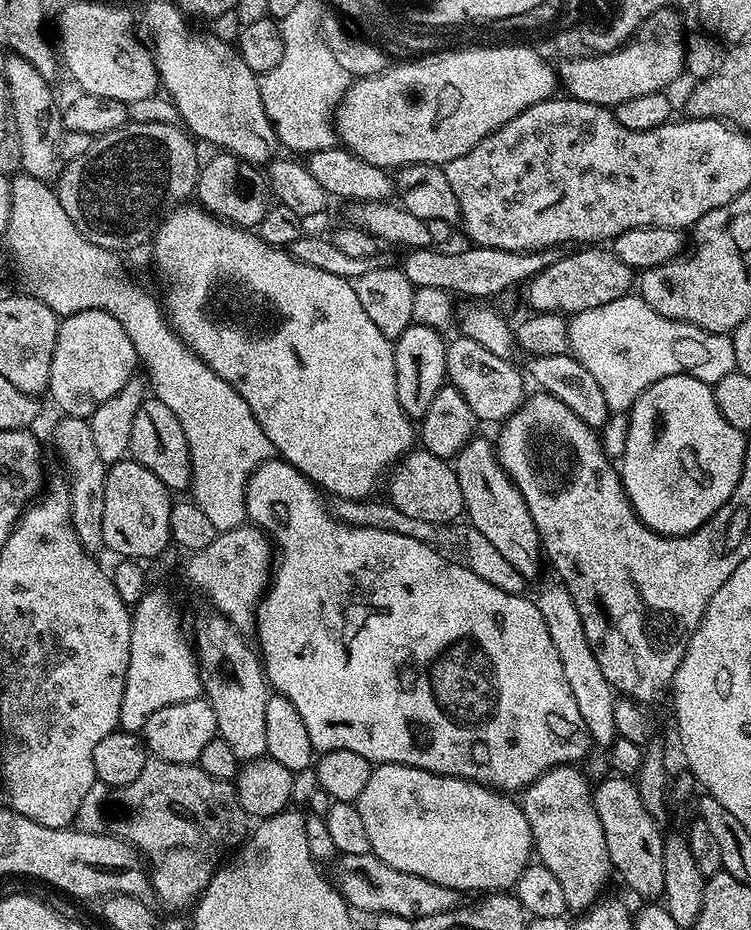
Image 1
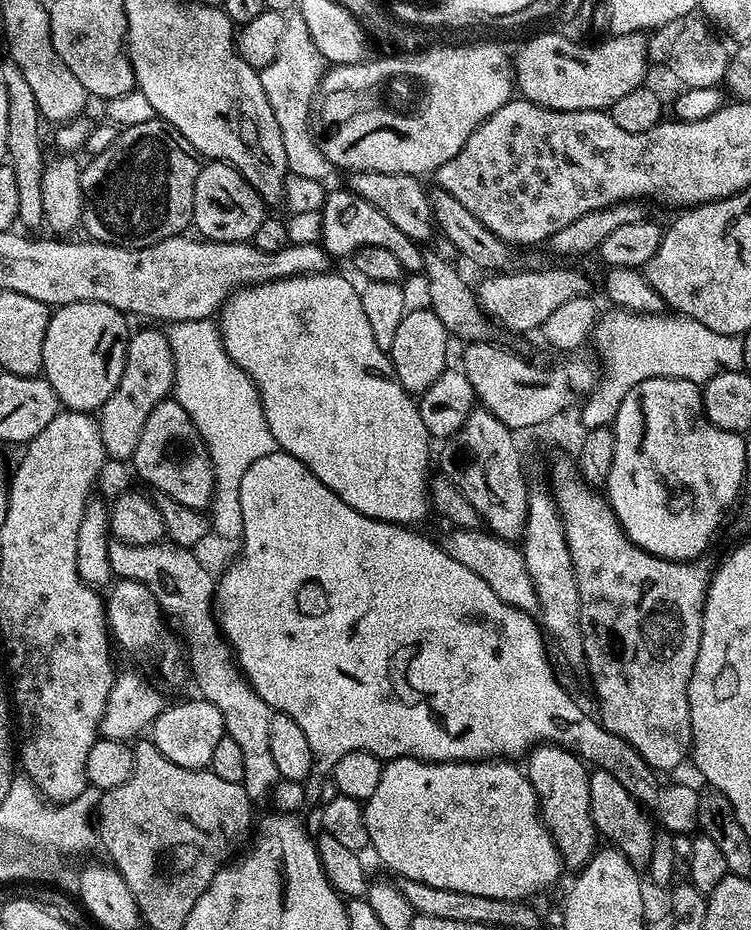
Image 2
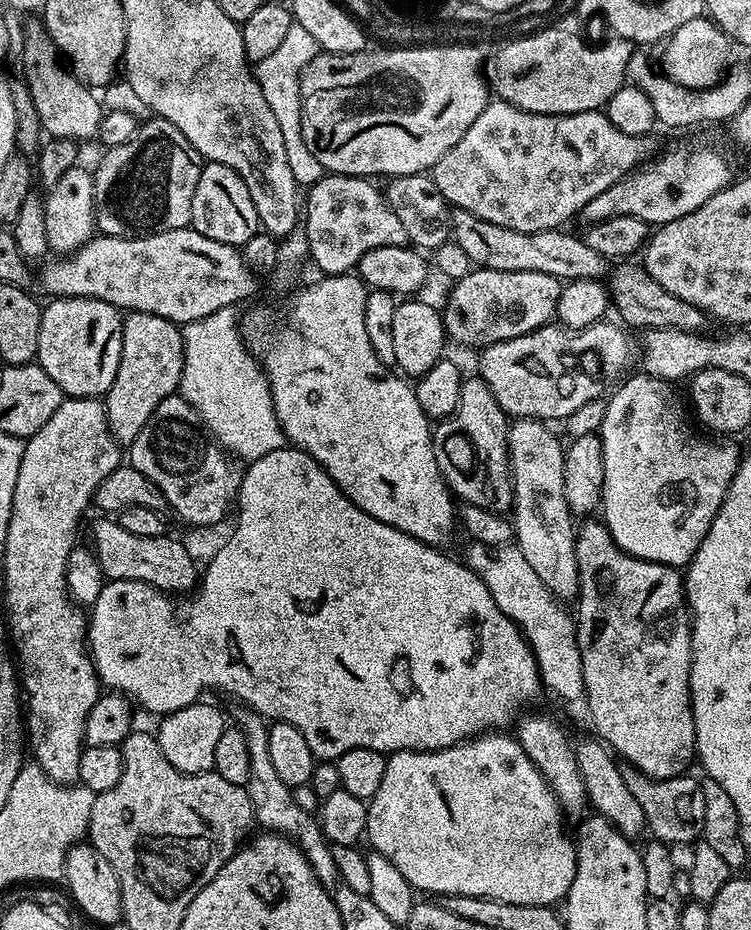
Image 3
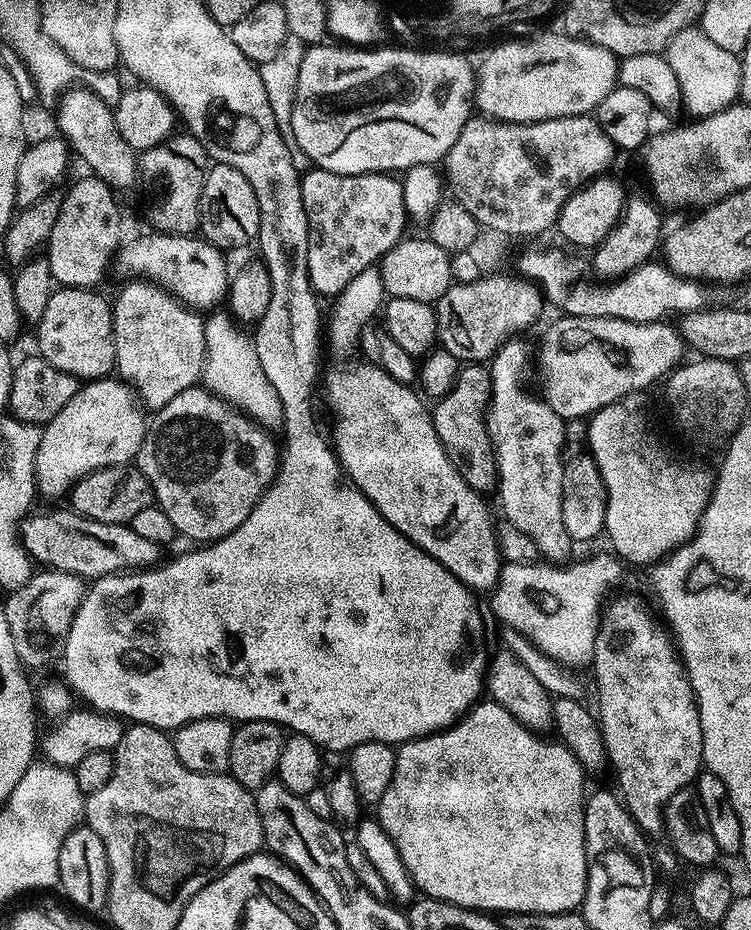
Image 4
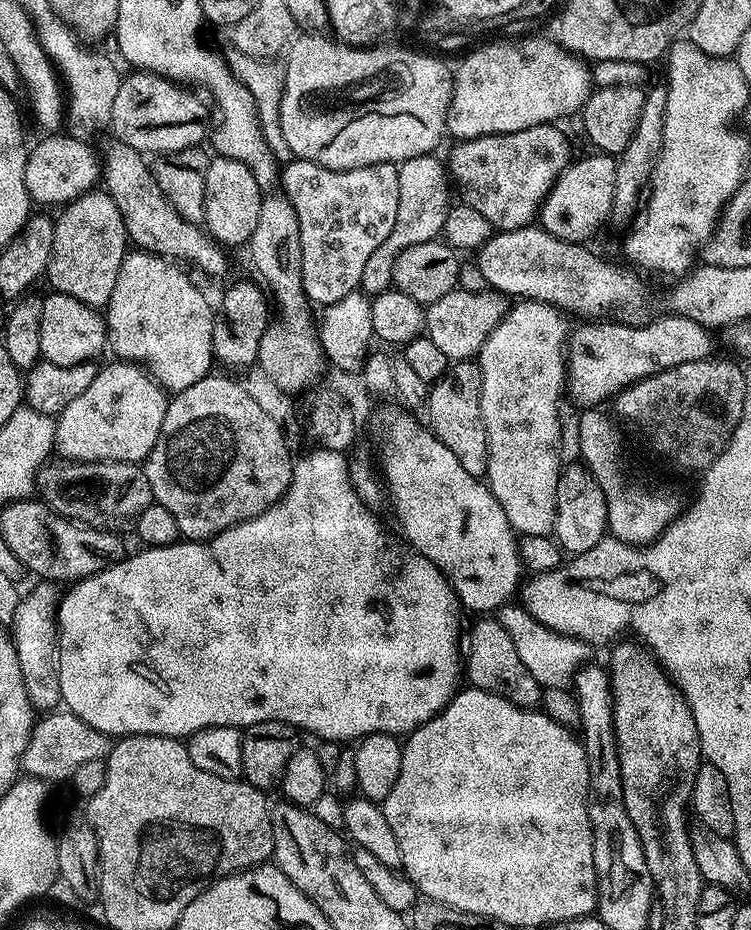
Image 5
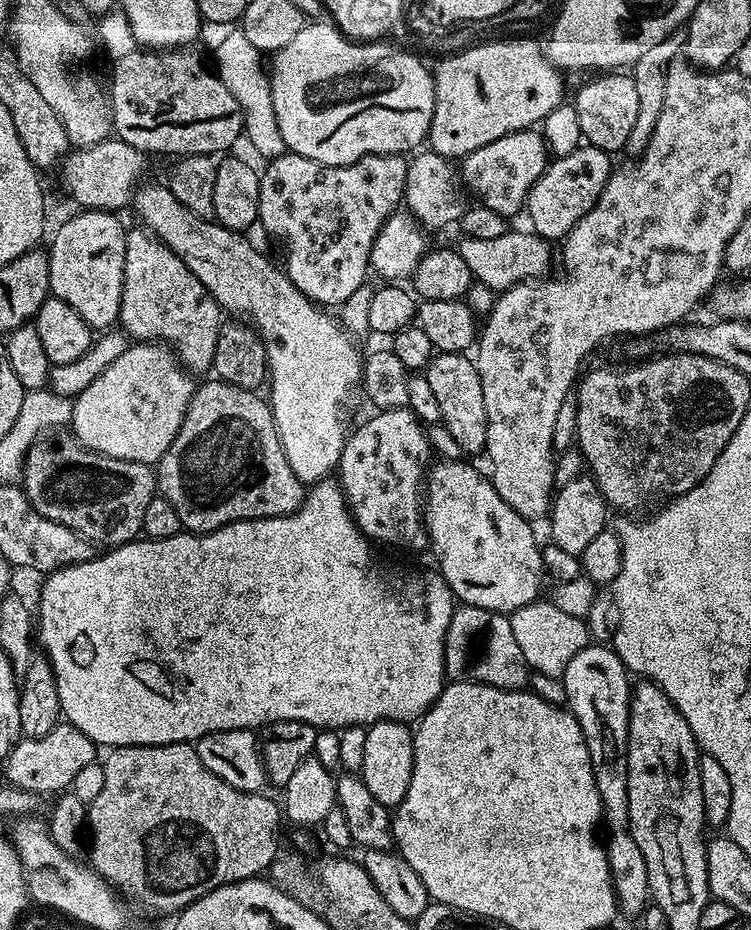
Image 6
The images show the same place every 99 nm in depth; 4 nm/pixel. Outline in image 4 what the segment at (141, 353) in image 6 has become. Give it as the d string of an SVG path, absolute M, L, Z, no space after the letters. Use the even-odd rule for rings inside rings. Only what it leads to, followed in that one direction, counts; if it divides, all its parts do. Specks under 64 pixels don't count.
M101 378L87 381L83 386L77 387L74 398L54 414L48 424L43 425L38 454L36 455L36 491L41 497L64 496L67 497L80 479L97 472L100 468L109 468L115 464L132 464L144 441L146 416L138 405L132 390L127 384L116 378Z

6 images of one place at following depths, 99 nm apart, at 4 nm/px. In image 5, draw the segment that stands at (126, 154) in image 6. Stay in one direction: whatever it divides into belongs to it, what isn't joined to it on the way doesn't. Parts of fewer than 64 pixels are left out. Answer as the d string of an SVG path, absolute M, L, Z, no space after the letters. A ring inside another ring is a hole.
M67 134L48 136L36 145L31 145L24 171L24 181L29 201L36 204L57 204L63 206L77 200L83 192L91 192L97 187L102 176L98 156L88 149L83 140L72 138Z

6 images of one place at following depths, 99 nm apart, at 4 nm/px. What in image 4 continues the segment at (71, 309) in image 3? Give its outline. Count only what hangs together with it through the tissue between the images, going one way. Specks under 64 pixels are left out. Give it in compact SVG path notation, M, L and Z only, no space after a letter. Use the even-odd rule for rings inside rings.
M57 287L52 293L40 323L35 325L36 344L39 355L50 366L76 377L77 381L87 382L107 377L116 366L116 347L114 346L114 326L112 325L112 304L99 296L99 291L86 288Z

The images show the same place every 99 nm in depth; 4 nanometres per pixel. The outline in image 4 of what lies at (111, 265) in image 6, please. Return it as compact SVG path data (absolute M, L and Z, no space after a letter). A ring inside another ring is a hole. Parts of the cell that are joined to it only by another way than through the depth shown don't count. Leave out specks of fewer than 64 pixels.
M87 179L78 181L72 189L64 192L62 211L58 213L58 222L54 222L54 230L50 230L46 255L52 279L57 285L92 290L110 272L110 265L121 247L122 239L117 193L105 180Z

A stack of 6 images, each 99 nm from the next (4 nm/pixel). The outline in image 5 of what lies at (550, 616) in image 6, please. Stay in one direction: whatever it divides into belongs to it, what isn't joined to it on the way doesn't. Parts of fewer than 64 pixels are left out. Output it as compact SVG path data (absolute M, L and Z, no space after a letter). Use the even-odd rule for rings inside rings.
M509 602L497 609L497 617L503 629L517 647L518 656L525 663L534 680L542 688L569 687L577 677L581 668L589 663L591 645L587 641L581 641L575 637L560 636L552 632L548 627L542 626L523 605Z

